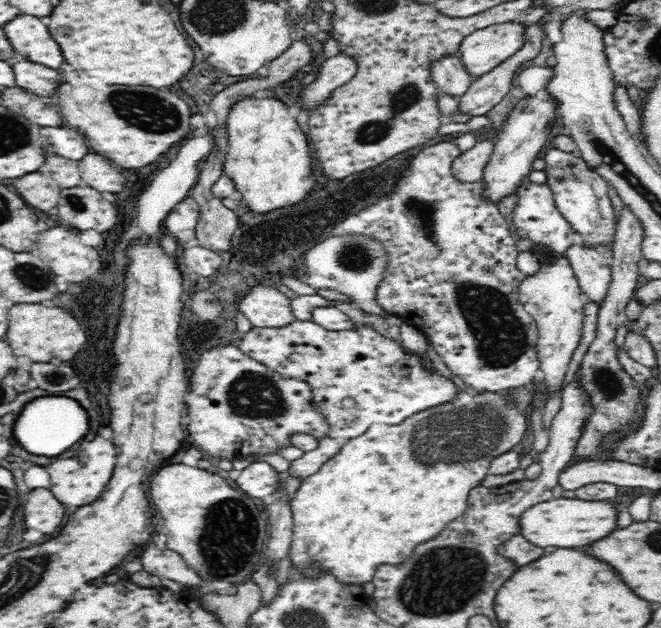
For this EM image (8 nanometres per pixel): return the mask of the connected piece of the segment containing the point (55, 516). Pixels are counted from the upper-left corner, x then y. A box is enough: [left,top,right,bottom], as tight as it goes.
[24,488,66,534]

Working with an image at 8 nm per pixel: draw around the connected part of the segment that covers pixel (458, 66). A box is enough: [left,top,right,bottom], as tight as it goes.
[429,54,476,97]

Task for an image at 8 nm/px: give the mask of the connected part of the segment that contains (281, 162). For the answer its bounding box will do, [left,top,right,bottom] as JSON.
[223,95,314,212]

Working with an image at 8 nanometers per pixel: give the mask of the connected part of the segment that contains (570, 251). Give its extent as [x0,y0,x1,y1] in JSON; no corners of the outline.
[563,241,611,304]

